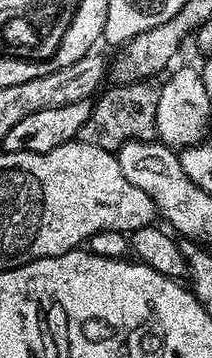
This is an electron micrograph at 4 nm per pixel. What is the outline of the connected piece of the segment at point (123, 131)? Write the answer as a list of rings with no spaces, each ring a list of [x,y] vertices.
[[[153,80],[139,82],[119,82],[102,89],[96,95],[91,116],[83,128],[79,128],[77,138],[83,144],[95,144],[95,148],[103,148],[116,152],[128,142],[155,142],[157,137],[157,121],[155,112],[159,112],[160,85]]]

